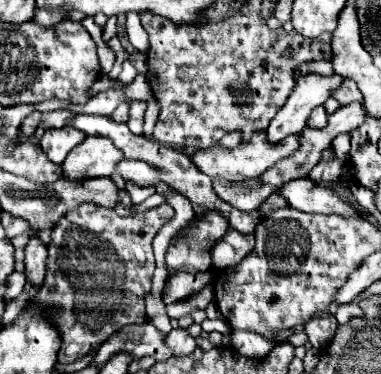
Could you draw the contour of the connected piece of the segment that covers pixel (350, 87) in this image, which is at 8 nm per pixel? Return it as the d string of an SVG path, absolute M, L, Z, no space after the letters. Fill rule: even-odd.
M344 78L342 84L340 84L340 88L332 92L332 98L336 98L342 106L344 106L344 104L350 104L350 102L354 102L354 100L362 100L360 90L356 88L356 82L354 82L354 80L348 80L348 78Z

